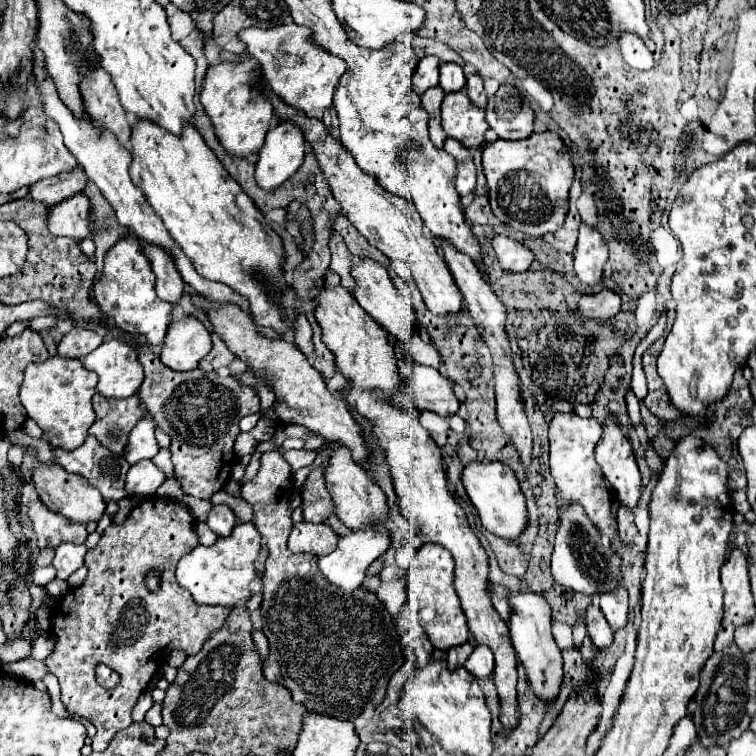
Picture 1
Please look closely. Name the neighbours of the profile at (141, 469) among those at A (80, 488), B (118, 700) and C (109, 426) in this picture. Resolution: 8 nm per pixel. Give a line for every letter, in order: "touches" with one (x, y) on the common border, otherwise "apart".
A: apart
B: touches (148, 498)
C: apart

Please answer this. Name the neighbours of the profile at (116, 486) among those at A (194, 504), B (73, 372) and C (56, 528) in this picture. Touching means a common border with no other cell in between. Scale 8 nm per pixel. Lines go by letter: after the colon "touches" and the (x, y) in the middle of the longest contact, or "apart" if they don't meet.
A: apart
B: touches (72, 448)
C: apart

